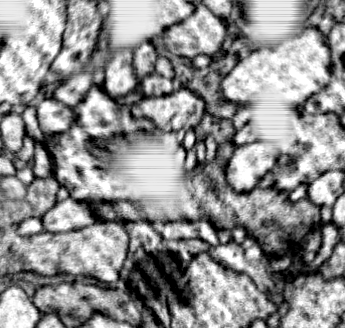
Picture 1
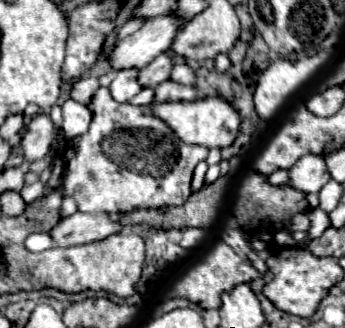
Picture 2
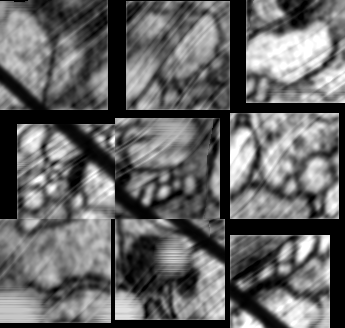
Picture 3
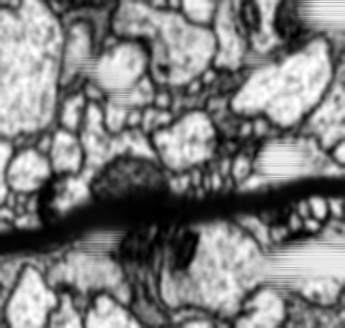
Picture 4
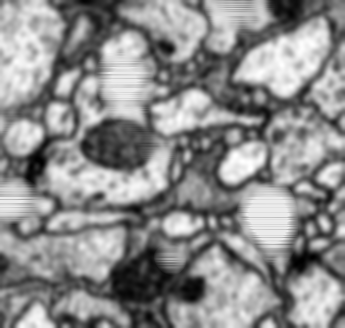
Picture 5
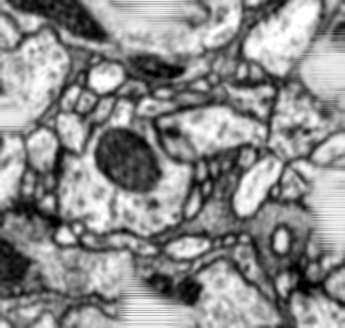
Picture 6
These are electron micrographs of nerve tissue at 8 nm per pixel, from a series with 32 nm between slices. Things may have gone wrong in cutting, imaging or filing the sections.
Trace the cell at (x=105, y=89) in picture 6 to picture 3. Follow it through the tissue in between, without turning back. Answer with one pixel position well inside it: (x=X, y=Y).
(x=134, y=79)

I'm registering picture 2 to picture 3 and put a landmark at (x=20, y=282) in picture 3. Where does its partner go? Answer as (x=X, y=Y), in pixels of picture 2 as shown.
(x=39, y=284)

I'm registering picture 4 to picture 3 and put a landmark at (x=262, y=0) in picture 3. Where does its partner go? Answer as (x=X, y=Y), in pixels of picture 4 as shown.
(x=258, y=35)

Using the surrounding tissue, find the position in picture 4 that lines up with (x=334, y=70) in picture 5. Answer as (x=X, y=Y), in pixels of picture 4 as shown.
(x=336, y=96)

